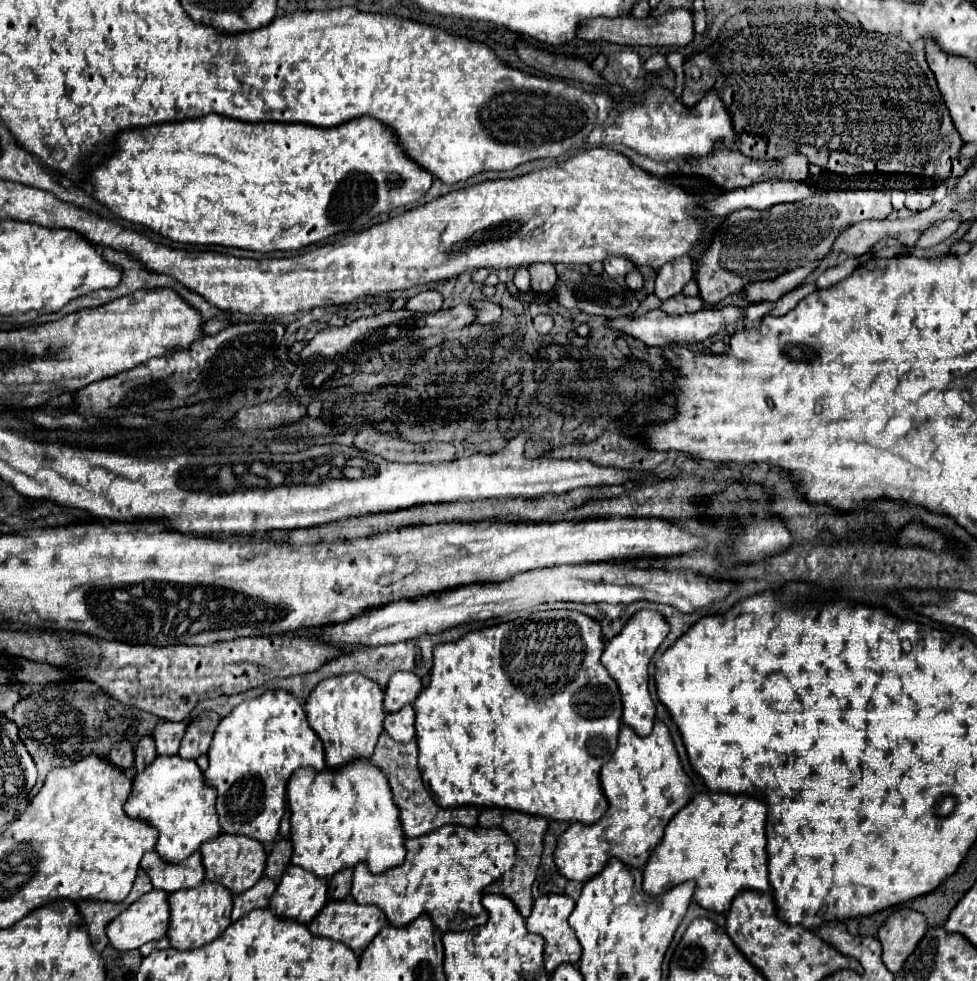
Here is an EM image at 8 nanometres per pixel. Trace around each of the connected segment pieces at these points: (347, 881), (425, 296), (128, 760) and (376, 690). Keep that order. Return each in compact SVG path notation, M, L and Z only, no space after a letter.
M345 868L341 872L337 872L337 876L329 878L329 896L333 900L343 900L349 896L349 888L351 888L351 880L353 880L353 868Z
M425 290L425 292L419 292L417 296L409 298L409 302L405 306L409 310L415 310L415 312L431 314L431 312L441 310L441 306L443 306L443 294L437 292L437 290Z
M121 740L121 742L113 744L107 760L123 770L131 768L133 766L133 744L129 740Z
M341 674L321 680L309 698L305 700L305 712L309 726L317 732L325 746L325 762L327 768L343 766L351 762L353 756L369 758L377 744L379 734L383 732L383 688L369 680L363 674Z

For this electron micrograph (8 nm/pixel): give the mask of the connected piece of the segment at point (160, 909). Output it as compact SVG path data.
M151 890L107 926L107 938L117 950L135 950L145 942L163 938L169 928L169 918L167 894Z

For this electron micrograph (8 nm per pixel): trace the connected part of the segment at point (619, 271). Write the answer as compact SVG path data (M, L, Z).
M607 258L603 262L603 266L611 278L619 278L619 276L625 278L635 268L635 264L631 260L625 260L625 258Z

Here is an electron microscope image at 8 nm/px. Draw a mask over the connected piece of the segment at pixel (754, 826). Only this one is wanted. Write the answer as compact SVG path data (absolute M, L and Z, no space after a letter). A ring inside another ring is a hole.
M705 792L691 798L691 802L673 816L667 824L665 834L657 848L651 852L651 858L643 870L643 890L651 896L663 894L669 888L695 880L695 902L713 912L727 912L733 896L741 890L771 892L767 878L767 838L765 838L765 820L767 804L763 800L751 798L747 794L723 794L723 792Z

